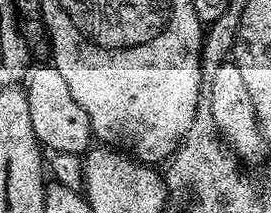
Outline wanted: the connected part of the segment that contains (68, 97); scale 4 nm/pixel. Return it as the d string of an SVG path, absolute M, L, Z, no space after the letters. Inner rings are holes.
M52 63L37 65L29 70L24 81L28 112L32 114L32 131L36 131L36 139L51 154L85 154L92 145L88 115L84 115L80 103L76 103L76 98L68 88L68 82L61 77L60 71L56 71Z

